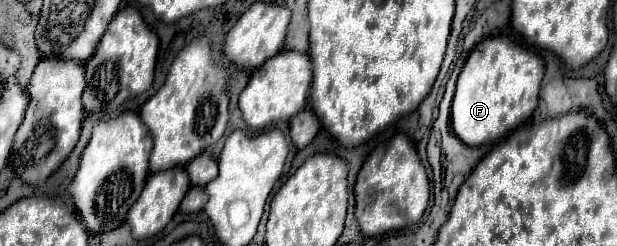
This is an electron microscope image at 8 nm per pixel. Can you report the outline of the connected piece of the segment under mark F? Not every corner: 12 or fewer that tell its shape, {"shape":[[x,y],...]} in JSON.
{"shape":[[509,37],[471,51],[451,107],[465,145],[535,111],[543,61]]}

